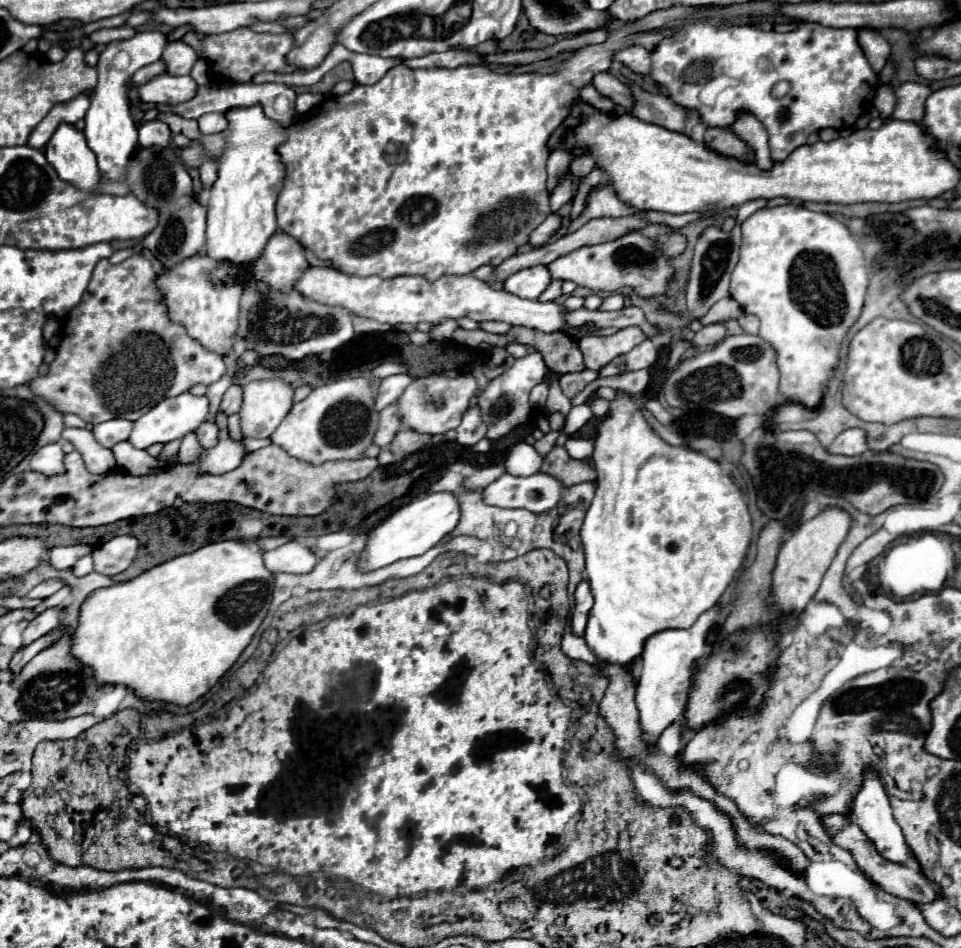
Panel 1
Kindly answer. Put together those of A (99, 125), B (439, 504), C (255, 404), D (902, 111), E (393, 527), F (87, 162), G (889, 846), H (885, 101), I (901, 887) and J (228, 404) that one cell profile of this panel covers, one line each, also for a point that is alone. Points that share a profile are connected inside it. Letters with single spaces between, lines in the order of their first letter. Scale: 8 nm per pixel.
A
B E
C
D
F
G
H
I
J

